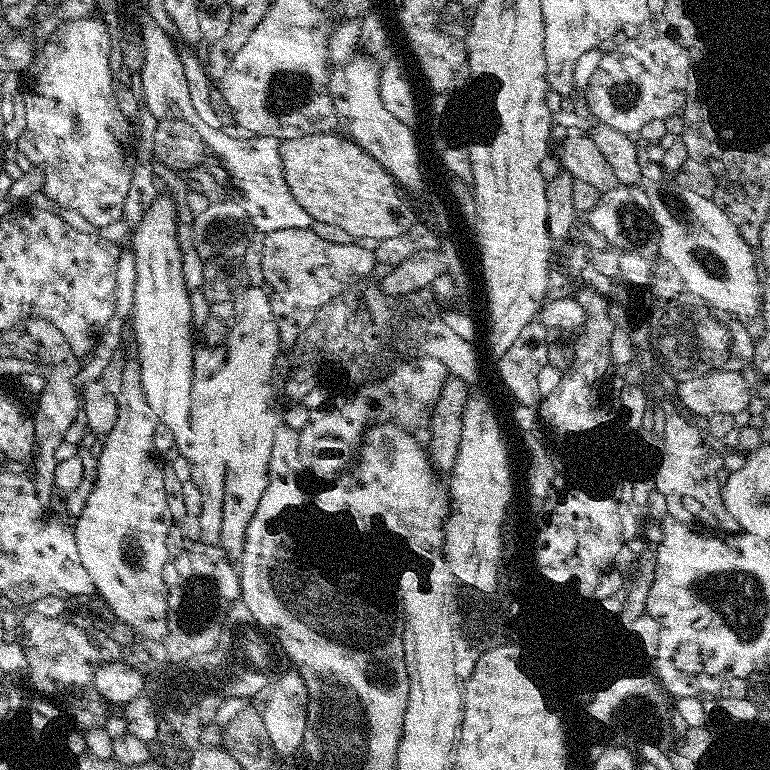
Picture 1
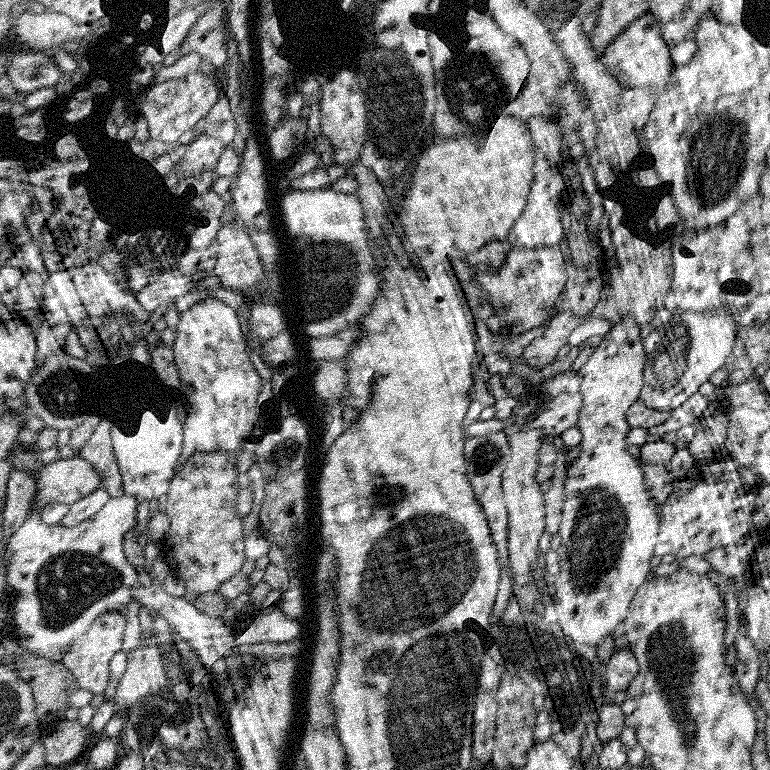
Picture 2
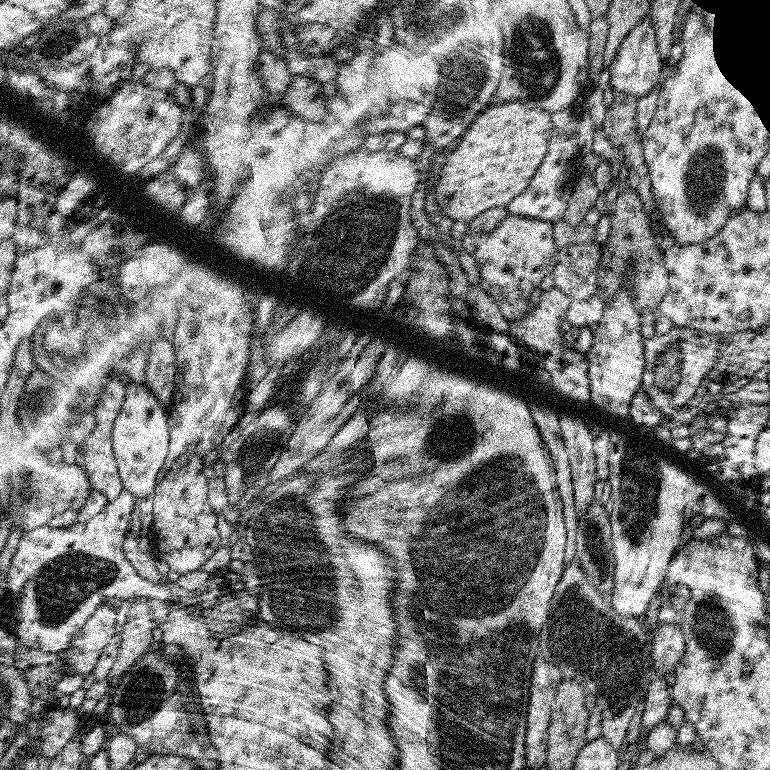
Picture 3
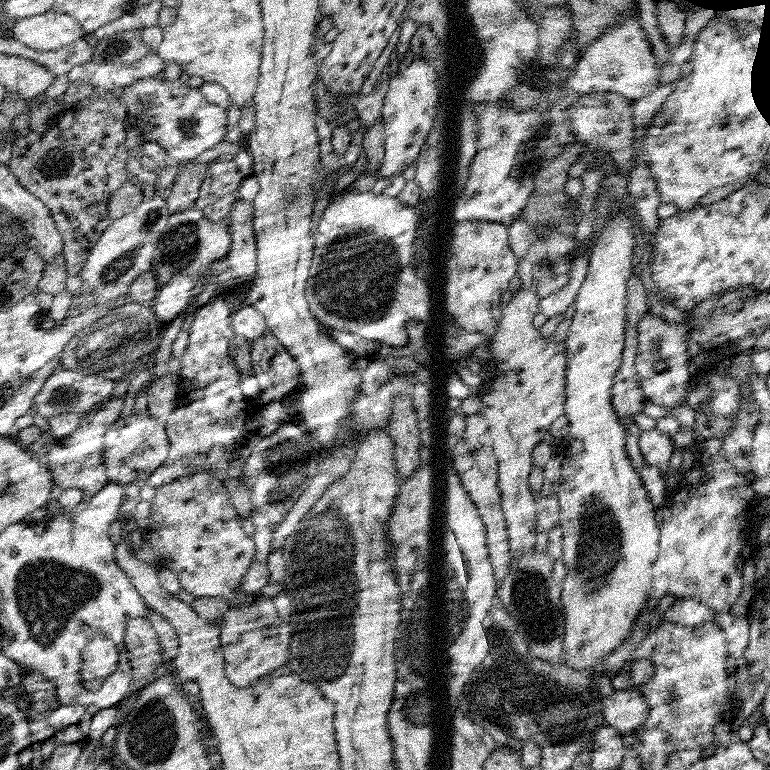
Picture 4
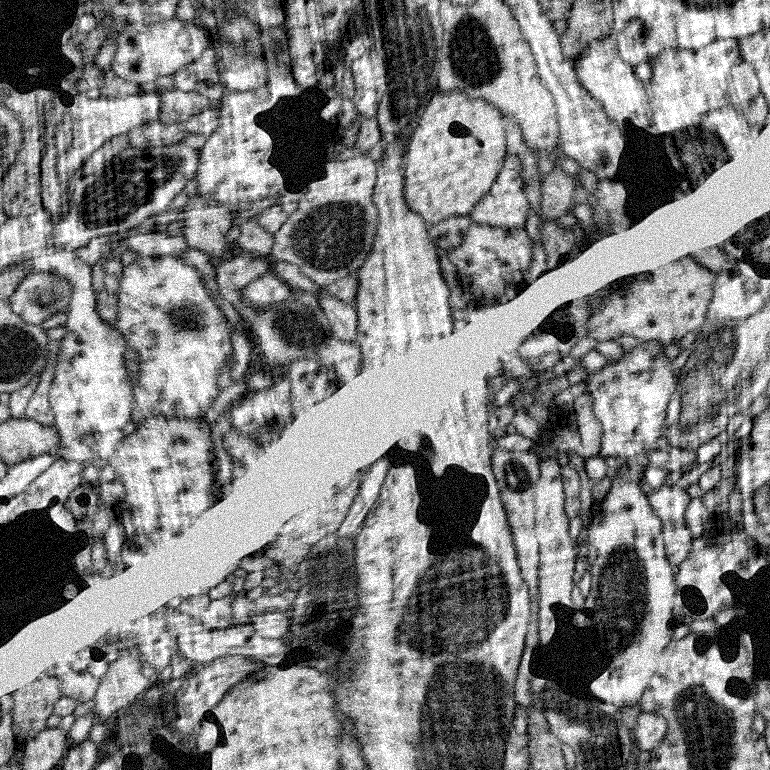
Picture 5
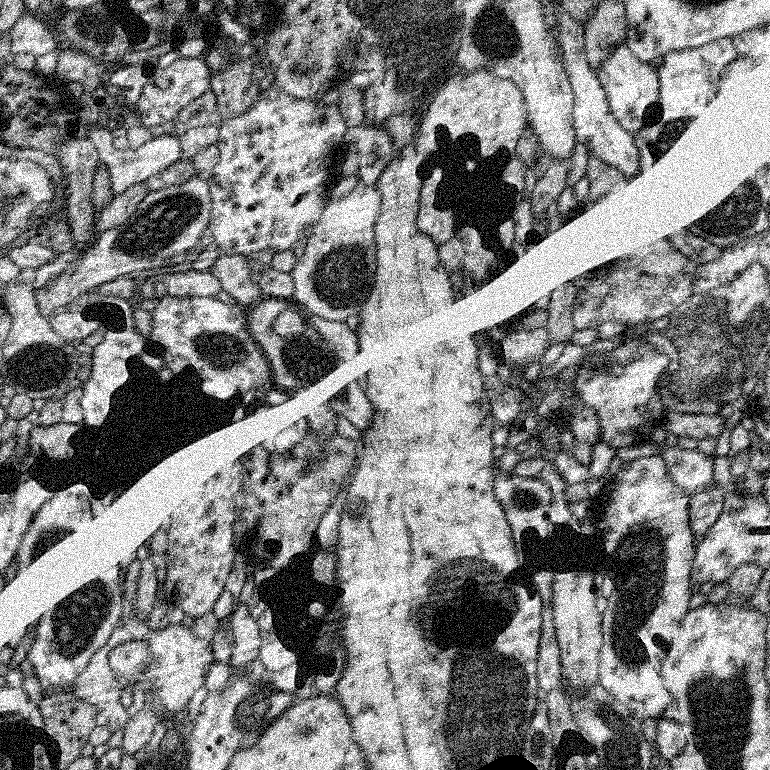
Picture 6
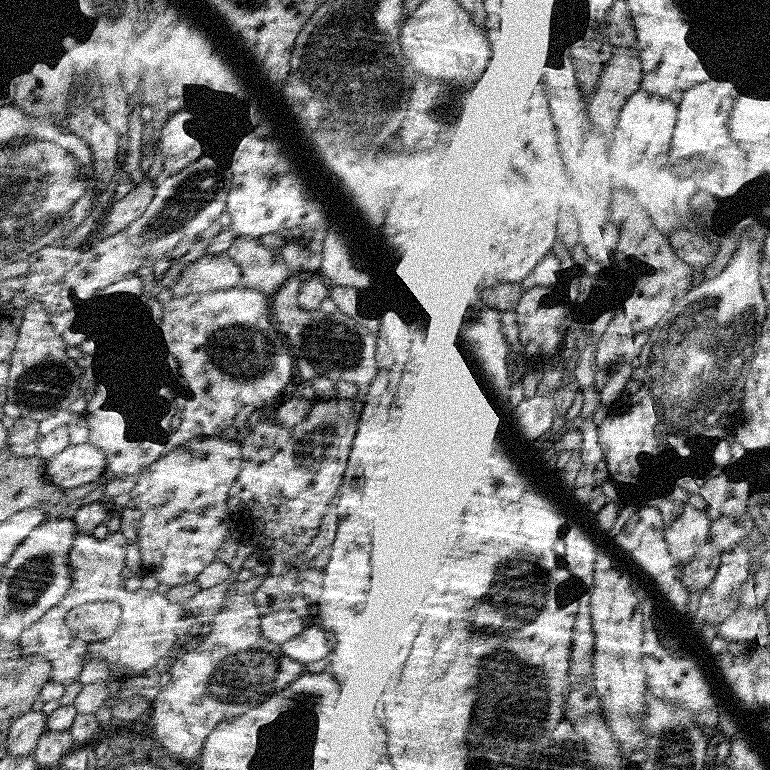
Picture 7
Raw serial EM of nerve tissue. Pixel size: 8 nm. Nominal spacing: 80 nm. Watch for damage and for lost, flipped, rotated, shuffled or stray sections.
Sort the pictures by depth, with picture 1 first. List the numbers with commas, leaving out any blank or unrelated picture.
1, 4, 3, 2, 5, 6, 7

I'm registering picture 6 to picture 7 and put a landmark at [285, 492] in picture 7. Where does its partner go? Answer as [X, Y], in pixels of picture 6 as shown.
[282, 511]

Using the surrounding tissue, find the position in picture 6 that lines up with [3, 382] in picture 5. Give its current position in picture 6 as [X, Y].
[36, 390]

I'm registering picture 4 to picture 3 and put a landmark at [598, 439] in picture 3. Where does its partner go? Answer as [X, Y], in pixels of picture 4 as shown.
[546, 498]

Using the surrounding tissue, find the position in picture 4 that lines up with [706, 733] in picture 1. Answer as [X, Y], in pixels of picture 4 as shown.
[87, 741]

